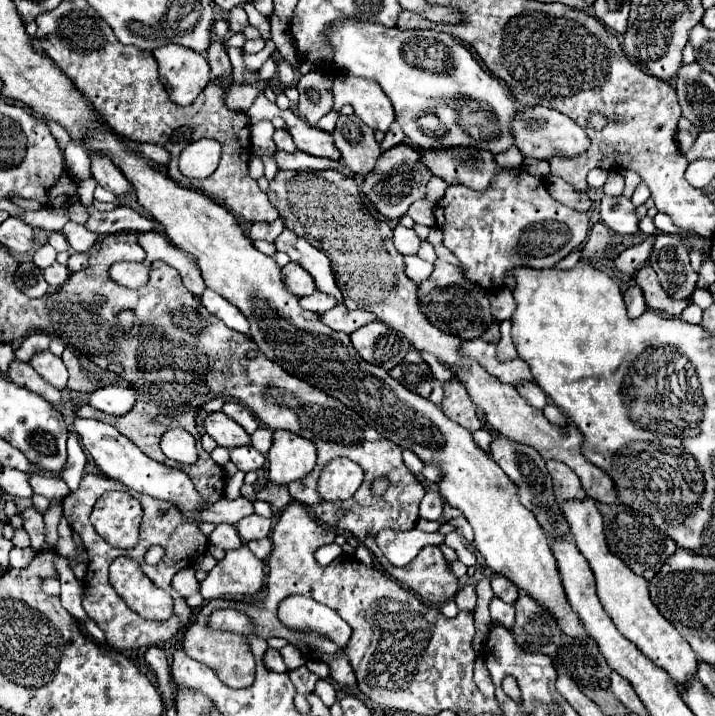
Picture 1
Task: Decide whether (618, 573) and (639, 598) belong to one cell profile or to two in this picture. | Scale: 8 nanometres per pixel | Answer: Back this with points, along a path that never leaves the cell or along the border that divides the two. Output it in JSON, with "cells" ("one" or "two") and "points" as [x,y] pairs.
{"cells":"one","points":[[627,588]]}

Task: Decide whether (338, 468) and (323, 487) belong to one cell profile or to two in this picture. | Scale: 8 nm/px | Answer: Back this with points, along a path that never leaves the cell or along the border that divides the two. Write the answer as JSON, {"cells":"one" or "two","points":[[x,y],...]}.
{"cells":"one","points":[[327,486]]}

